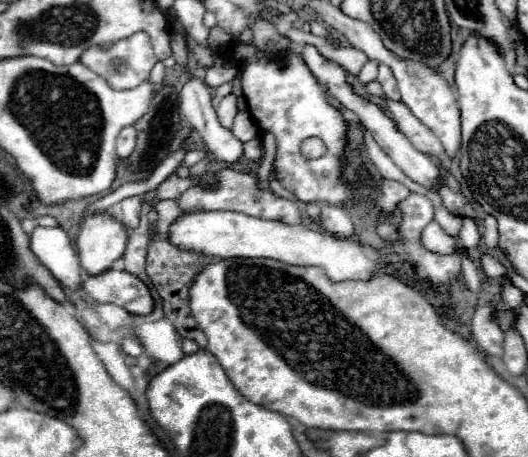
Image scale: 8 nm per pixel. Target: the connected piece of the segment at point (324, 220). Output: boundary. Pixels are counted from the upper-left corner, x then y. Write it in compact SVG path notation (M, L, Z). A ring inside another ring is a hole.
M325 206L323 208L323 216L321 216L321 226L333 234L333 236L341 236L341 238L351 238L353 236L353 222L351 216L347 214L345 208L339 206Z

